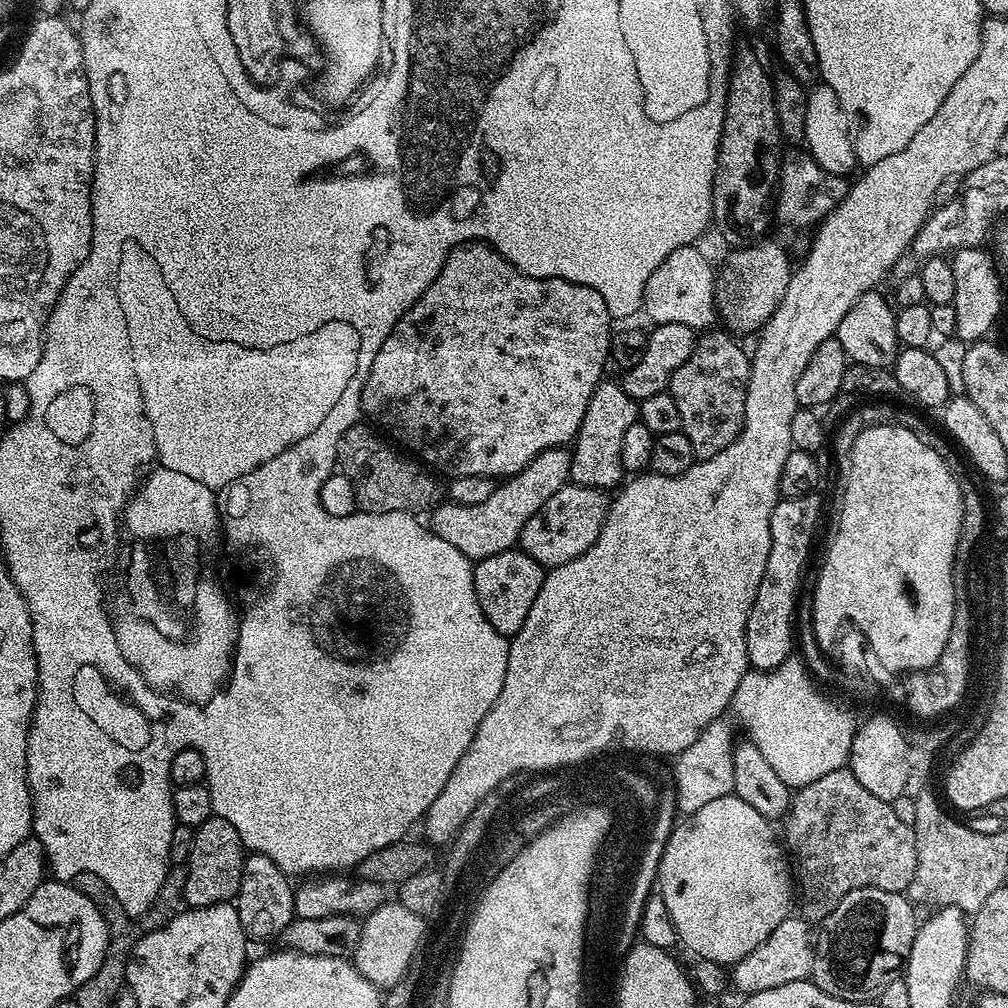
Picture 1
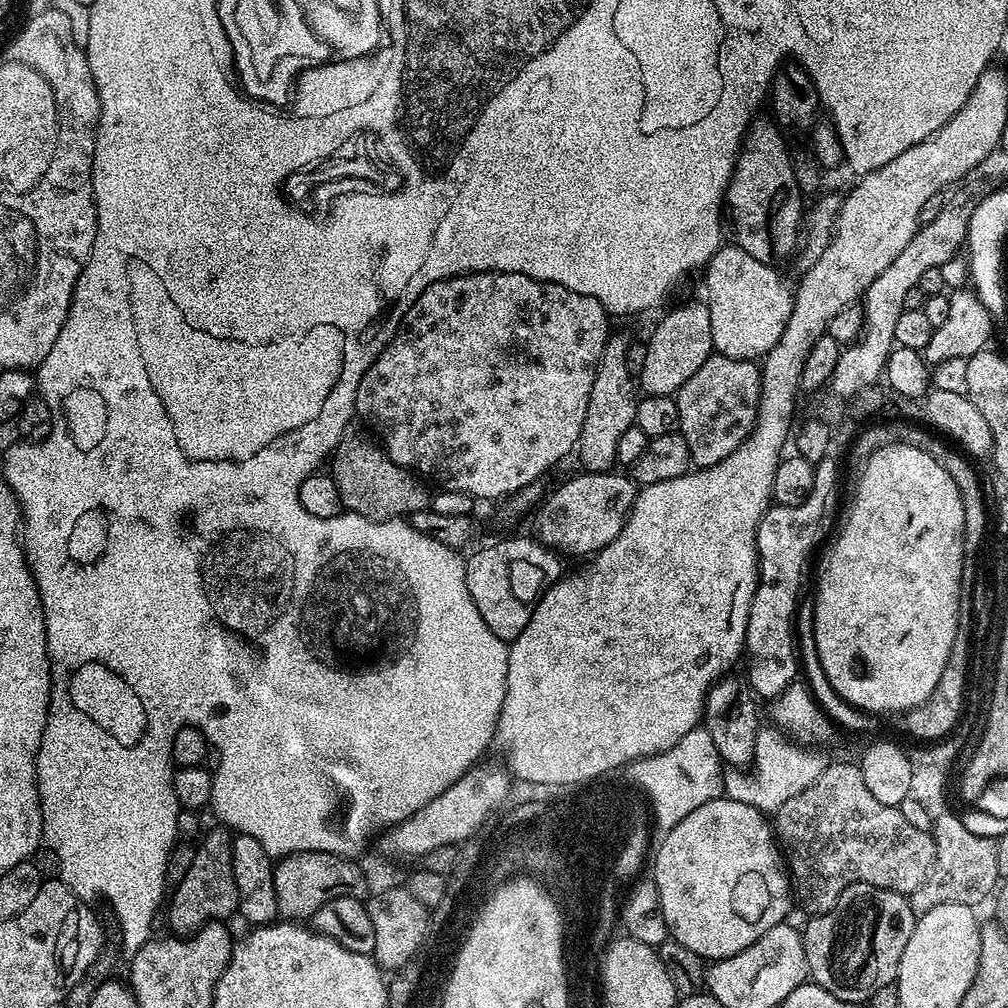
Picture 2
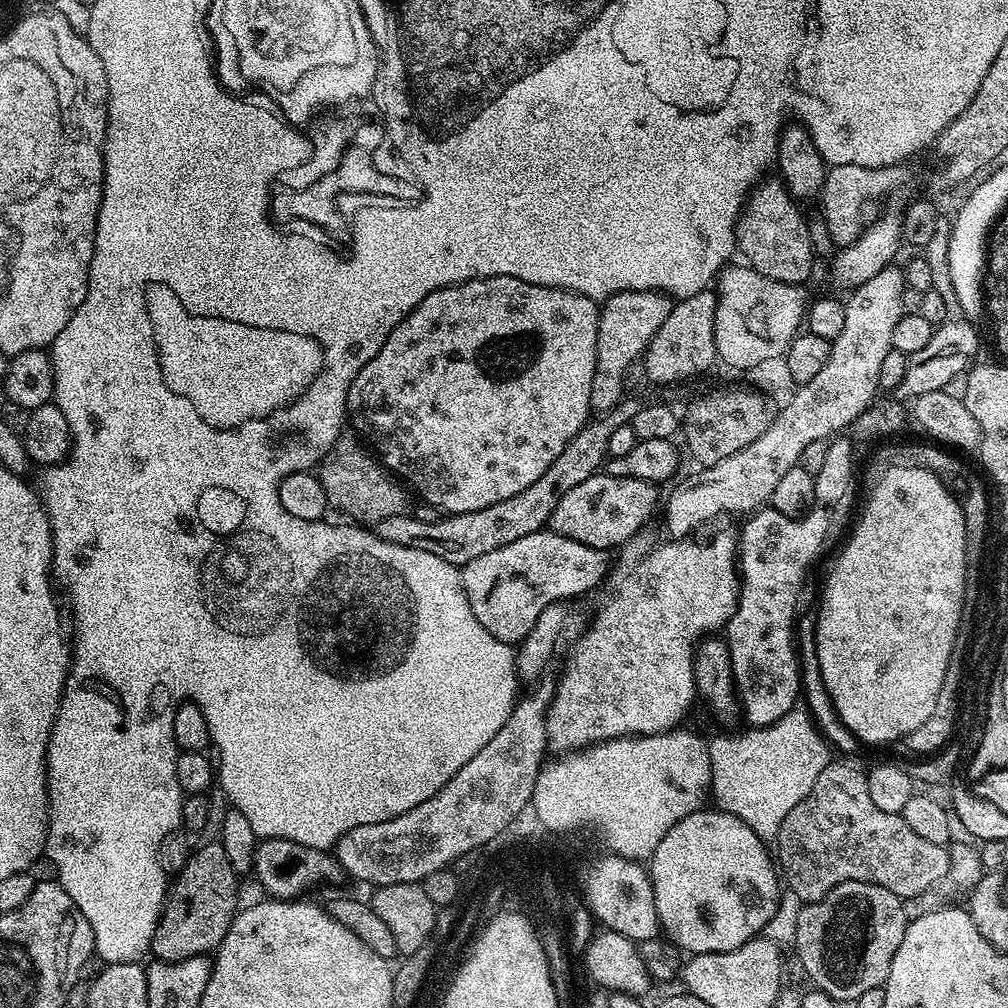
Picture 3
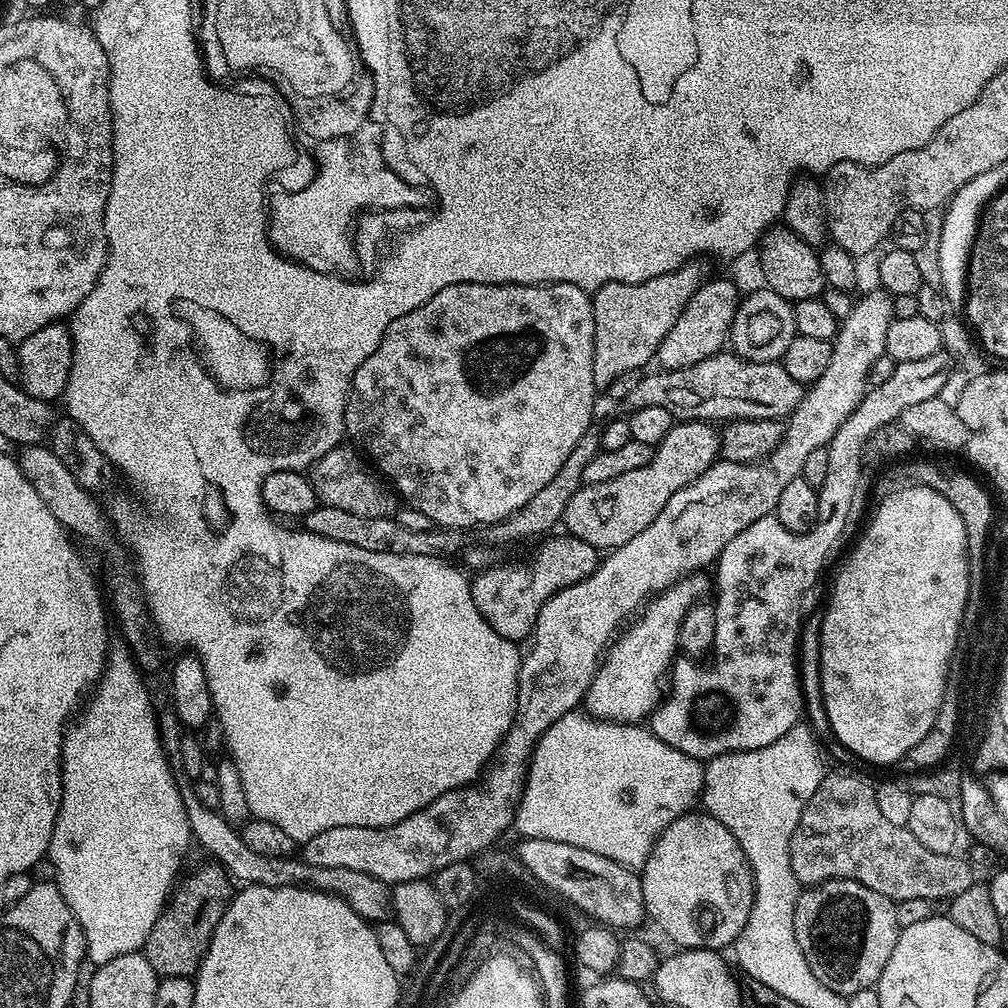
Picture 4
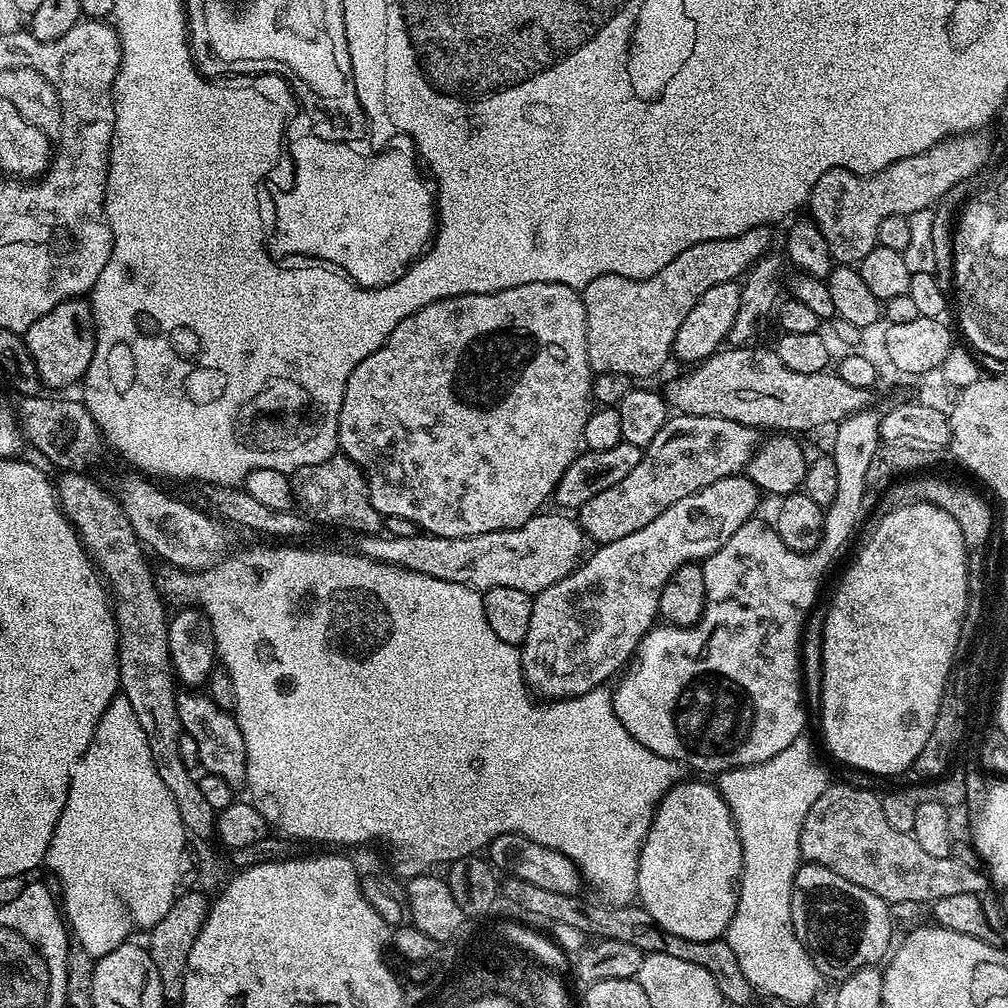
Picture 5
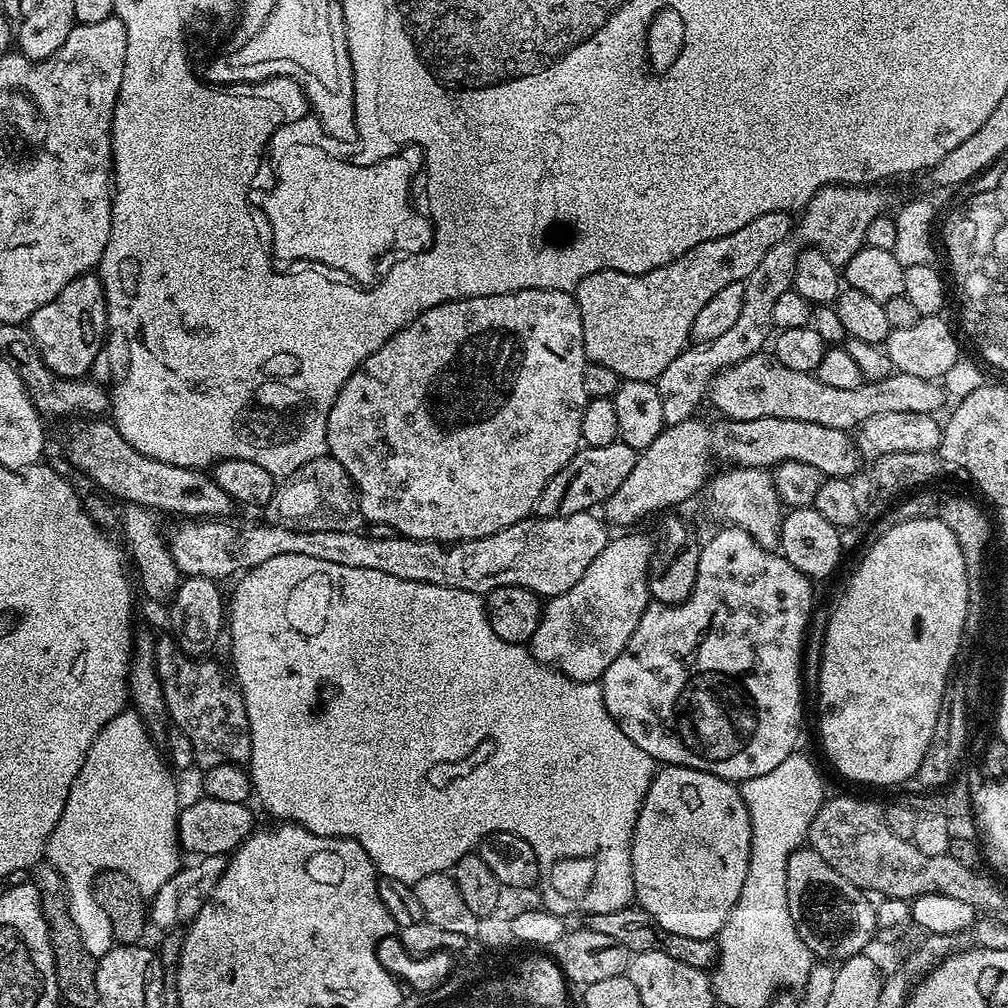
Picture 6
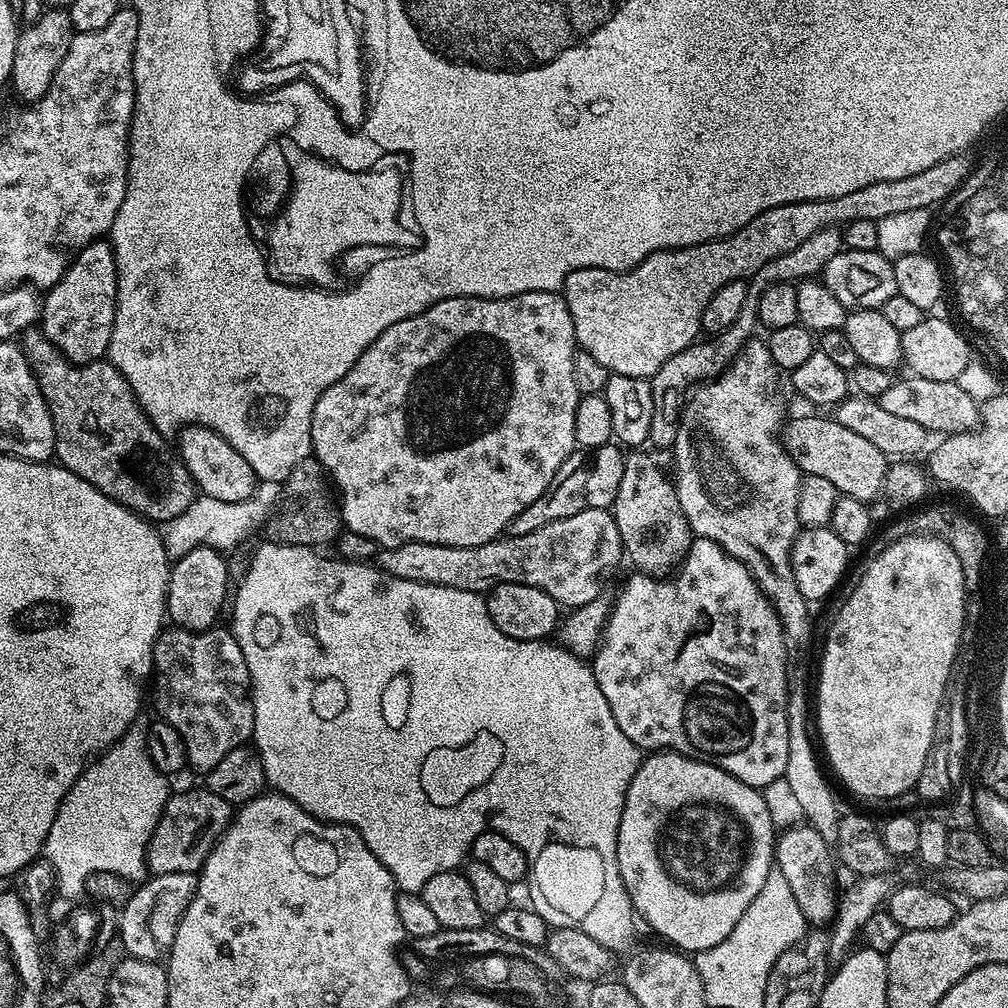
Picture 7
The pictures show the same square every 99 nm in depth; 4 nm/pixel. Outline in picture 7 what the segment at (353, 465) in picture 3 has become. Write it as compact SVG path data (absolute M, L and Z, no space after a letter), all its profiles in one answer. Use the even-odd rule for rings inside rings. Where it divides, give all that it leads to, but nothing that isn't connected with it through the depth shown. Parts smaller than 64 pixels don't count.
M315 458L298 462L283 481L280 496L262 528L263 534L273 544L315 549L320 546L316 544L331 545L341 531L340 506L328 473Z

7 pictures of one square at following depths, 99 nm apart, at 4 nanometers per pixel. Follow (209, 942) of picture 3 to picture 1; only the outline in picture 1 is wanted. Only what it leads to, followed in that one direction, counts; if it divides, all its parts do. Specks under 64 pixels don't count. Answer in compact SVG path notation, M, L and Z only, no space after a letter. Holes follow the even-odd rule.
M214 814L199 824L193 831L186 861L188 872L184 876L183 903L191 908L205 908L235 901L242 882L245 855L246 847L242 838L238 838L238 830L234 830L226 818Z

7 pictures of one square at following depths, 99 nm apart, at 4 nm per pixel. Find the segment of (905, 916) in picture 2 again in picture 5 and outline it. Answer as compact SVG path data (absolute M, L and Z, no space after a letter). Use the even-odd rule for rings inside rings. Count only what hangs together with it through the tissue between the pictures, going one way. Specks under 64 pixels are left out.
M801 863L792 883L790 914L798 942L802 942L806 954L810 954L821 977L828 979L829 976L833 982L845 980L863 968L879 965L879 960L889 955L888 943L892 940L894 921L888 901L878 898L878 894L870 894L870 890L862 890L862 886L854 886L854 882L842 878L842 874L834 874L834 870L826 870L826 866Z

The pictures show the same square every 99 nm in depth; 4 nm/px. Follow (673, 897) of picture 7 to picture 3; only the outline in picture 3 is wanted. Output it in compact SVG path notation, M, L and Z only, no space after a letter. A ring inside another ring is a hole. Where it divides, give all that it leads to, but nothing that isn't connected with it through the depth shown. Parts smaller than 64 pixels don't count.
M701 810L699 812L691 812L686 818L682 818L664 835L662 842L658 842L650 861L650 875L654 886L654 906L658 906L658 918L660 919L663 935L671 940L677 948L688 954L697 952L729 952L738 946L742 946L748 940L757 939L767 929L770 918L774 916L776 907L780 904L782 895L782 880L774 867L774 860L770 855L769 849L768 852L764 849L767 848L765 841L761 840L758 834L754 834L752 827L746 822L742 822L742 818L723 810L715 811L707 812L707 810Z

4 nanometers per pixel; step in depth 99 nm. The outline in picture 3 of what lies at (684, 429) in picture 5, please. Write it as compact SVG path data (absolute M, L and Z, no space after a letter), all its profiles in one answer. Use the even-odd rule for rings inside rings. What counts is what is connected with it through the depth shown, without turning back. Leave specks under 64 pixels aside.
M607 474L591 476L586 478L586 482L574 486L574 490L566 490L566 494L562 494L562 502L554 506L551 531L591 548L613 550L626 543L651 518L656 508L656 492L657 485L638 478Z

